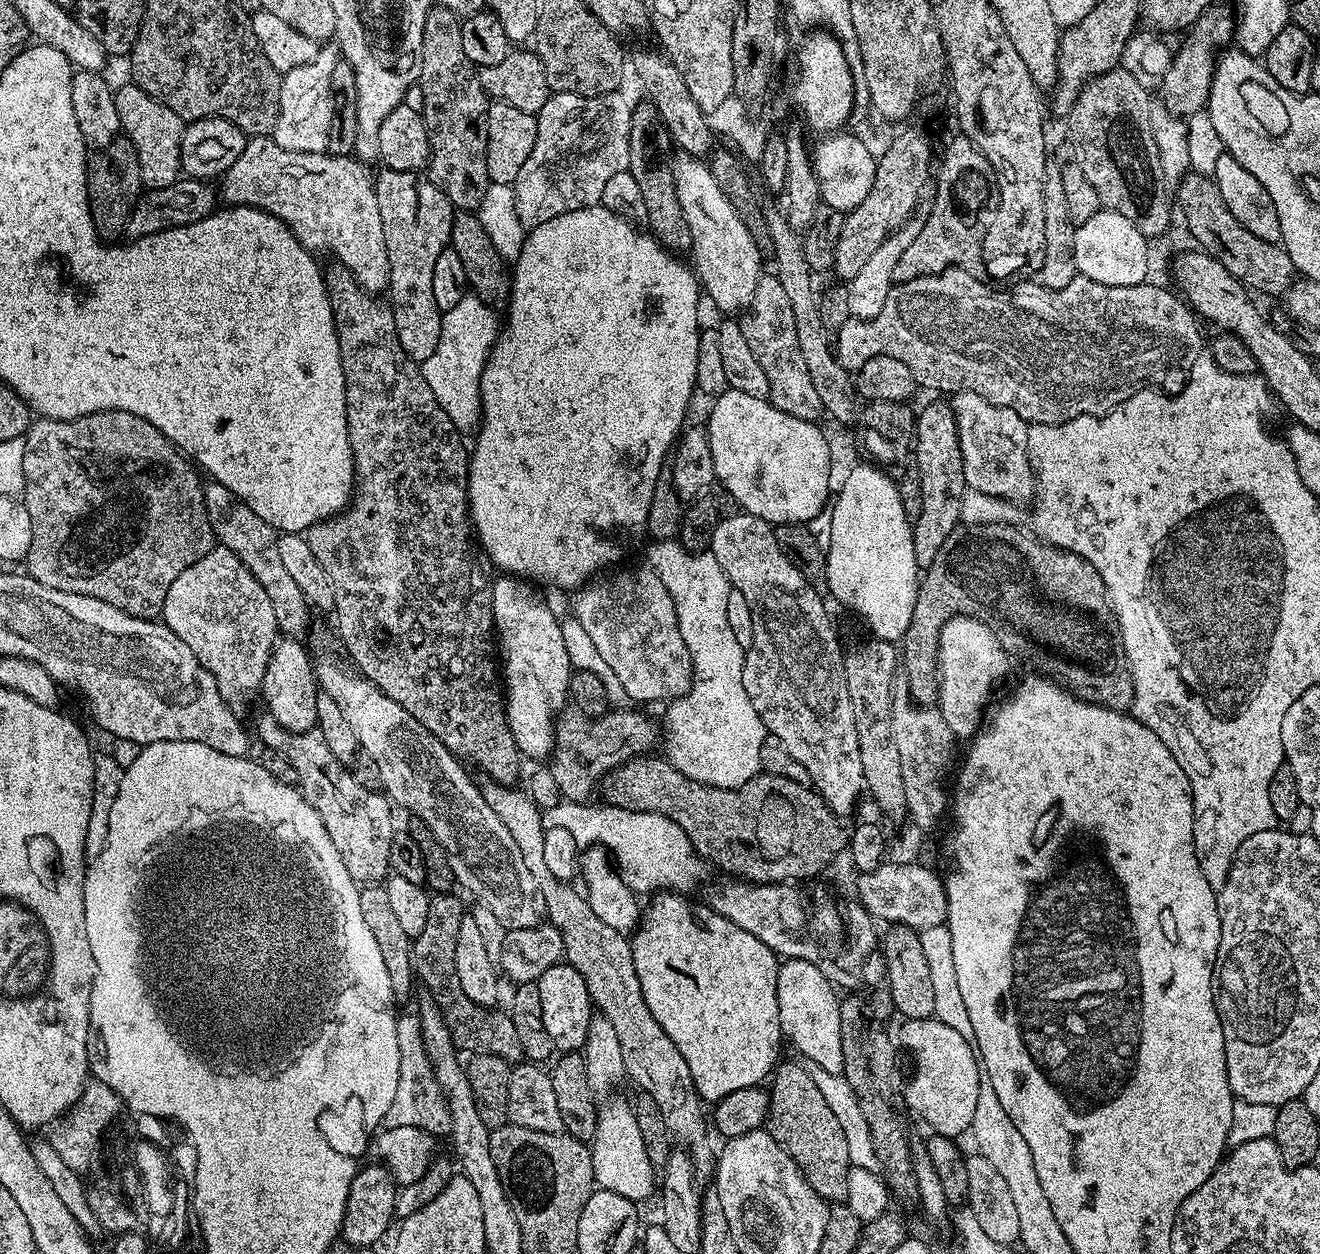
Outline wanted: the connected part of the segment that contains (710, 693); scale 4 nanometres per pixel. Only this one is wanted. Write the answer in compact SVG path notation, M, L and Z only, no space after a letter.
M675 539L652 540L649 545L647 567L662 578L662 586L666 586L666 590L670 590L670 598L674 598L678 630L682 630L682 642L686 642L686 650L690 650L692 659L692 688L687 696L667 705L664 724L662 720L663 731L664 728L668 731L668 737L662 740L662 744L668 747L666 759L694 782L715 788L737 788L750 782L750 778L761 775L760 755L764 752L766 733L762 718L758 718L758 710L754 710L754 702L750 702L750 694L746 694L746 686L742 686L746 650L738 638L734 638L734 630L730 630L726 615L726 602L732 585L728 583L722 566L718 566L718 558L714 558L710 550L691 552Z

